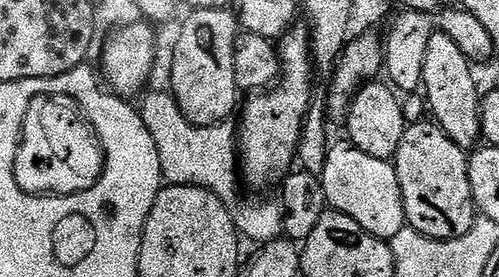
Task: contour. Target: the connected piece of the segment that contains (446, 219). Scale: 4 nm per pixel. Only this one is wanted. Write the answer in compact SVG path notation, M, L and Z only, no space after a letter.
M421 121L418 125L410 124L406 128L403 143L399 143L399 151L395 158L405 220L408 228L419 231L425 237L440 241L459 239L467 235L467 231L471 231L475 220L475 206L469 182L469 157L466 150L460 149L436 123L426 121Z

